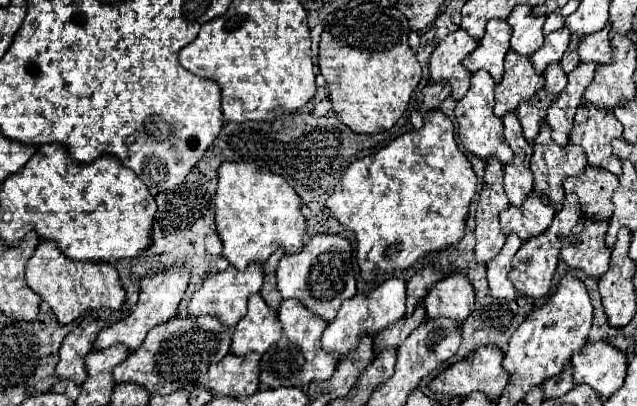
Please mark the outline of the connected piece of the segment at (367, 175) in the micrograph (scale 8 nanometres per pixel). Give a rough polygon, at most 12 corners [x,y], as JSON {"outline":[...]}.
{"outline":[[428,110],[326,200],[364,280],[464,236],[476,174]]}

